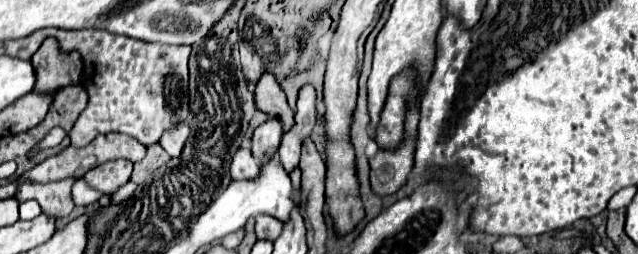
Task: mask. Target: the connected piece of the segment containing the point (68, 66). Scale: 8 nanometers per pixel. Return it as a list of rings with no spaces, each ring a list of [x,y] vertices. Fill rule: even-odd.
[[[48,37],[30,61],[36,69],[34,91],[58,91],[60,87],[78,83],[82,77],[80,53],[64,53],[54,37]]]

